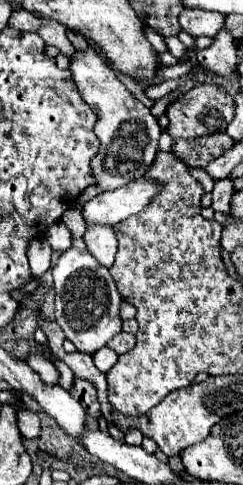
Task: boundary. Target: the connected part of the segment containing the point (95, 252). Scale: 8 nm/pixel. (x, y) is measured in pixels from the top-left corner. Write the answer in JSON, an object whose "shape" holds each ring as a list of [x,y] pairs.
{"shape":[[[92,226],[92,228],[88,228],[88,232],[84,234],[84,242],[86,242],[86,248],[90,248],[90,254],[100,264],[104,264],[106,268],[112,266],[114,254],[118,250],[118,242],[116,242],[114,230],[110,226]]]}

